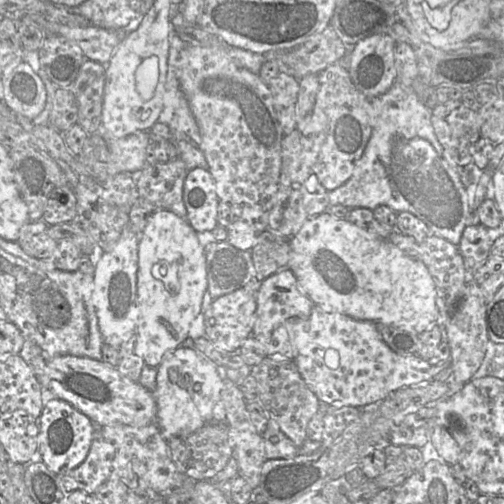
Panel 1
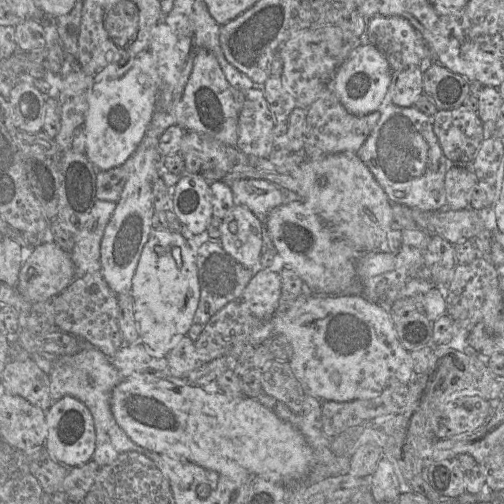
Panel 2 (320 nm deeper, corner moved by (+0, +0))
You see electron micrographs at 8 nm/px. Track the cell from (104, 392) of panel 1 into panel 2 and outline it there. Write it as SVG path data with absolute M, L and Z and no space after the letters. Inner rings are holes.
M133 374L114 387L110 403L116 422L138 446L185 459L218 474L246 471L286 485L301 482L312 468L313 451L303 435L251 397L208 393L201 386L173 377Z

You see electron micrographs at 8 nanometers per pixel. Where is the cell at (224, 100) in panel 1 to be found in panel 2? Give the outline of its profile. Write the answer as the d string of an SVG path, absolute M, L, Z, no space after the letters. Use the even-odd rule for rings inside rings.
M254 85L245 92L238 117L236 147L247 155L268 158L275 124L263 87Z

